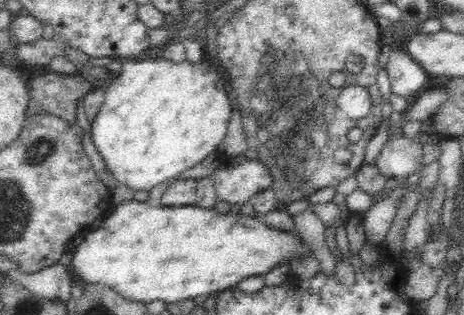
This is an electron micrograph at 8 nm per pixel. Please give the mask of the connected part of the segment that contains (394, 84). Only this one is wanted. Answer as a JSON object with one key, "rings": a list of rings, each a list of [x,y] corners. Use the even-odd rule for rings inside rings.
{"rings":[[[392,51],[386,65],[391,92],[398,97],[412,100],[427,88],[428,73],[419,65],[413,56],[403,51]]]}

